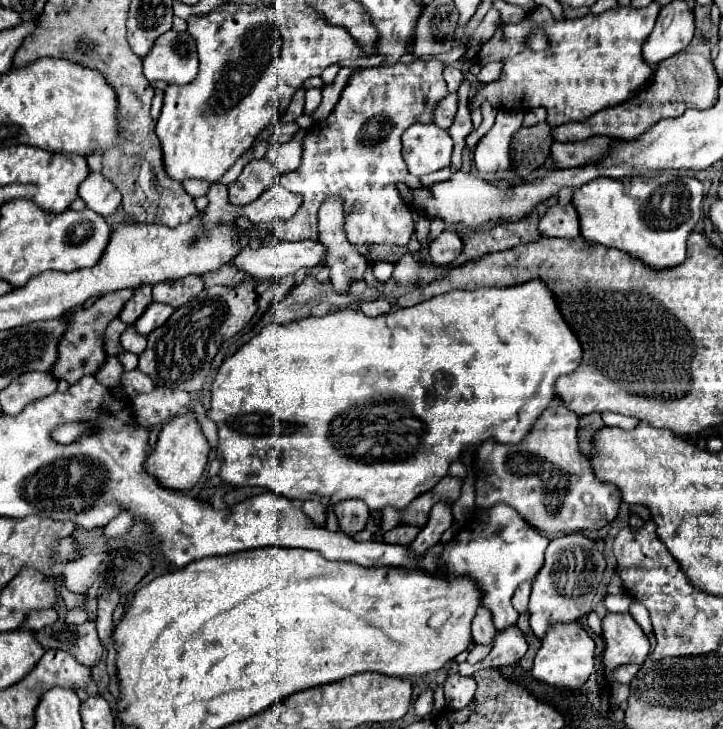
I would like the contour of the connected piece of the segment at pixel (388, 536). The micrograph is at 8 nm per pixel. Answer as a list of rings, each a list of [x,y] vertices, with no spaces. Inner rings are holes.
[[[397,525],[395,529],[391,529],[391,531],[383,533],[383,539],[385,539],[385,543],[411,545],[419,531],[421,531],[421,529],[419,529],[419,527],[413,527],[413,525]]]

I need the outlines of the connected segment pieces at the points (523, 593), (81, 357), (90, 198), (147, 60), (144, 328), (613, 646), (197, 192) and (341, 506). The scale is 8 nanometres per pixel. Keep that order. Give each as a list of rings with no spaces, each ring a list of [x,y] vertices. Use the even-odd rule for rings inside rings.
[[[531,581],[523,583],[515,595],[513,595],[513,607],[517,613],[525,613],[527,607],[529,607],[529,595],[531,595]]]
[[[121,289],[121,291],[105,293],[89,309],[77,309],[71,313],[69,331],[65,333],[65,339],[61,339],[61,357],[57,359],[57,367],[53,367],[51,371],[57,379],[65,379],[67,383],[77,383],[83,375],[95,375],[99,371],[99,367],[107,359],[105,329],[109,321],[121,313],[121,307],[127,303],[129,297],[133,297],[133,293],[135,289]]]
[[[91,173],[79,187],[79,197],[89,209],[109,217],[121,205],[121,193],[101,173]]]
[[[167,31],[161,39],[155,39],[151,51],[143,57],[143,73],[149,81],[187,85],[197,77],[197,69],[195,41],[187,31]]]
[[[151,303],[151,305],[145,309],[145,313],[133,323],[133,327],[135,327],[135,331],[137,331],[139,335],[149,335],[153,329],[161,327],[161,325],[169,319],[169,315],[171,315],[173,311],[175,311],[175,309],[169,307],[169,305]]]
[[[607,613],[603,619],[605,663],[609,667],[637,663],[641,665],[649,655],[649,639],[629,613]]]
[[[187,179],[187,181],[183,181],[183,187],[185,187],[185,191],[187,191],[193,199],[197,199],[197,197],[201,197],[201,195],[207,193],[209,183],[205,183],[203,179]]]
[[[345,501],[345,503],[337,503],[337,507],[333,507],[333,513],[339,519],[339,527],[343,533],[347,535],[355,535],[359,533],[367,519],[369,519],[369,509],[365,503],[361,501]]]

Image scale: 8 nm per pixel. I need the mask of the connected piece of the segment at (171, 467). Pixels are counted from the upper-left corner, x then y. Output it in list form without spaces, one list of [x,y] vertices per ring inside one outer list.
[[[187,409],[163,425],[157,445],[147,459],[147,471],[151,475],[155,475],[159,479],[159,483],[163,483],[163,485],[167,485],[171,489],[187,491],[199,481],[201,473],[205,471],[207,455],[209,455],[209,445],[201,431],[201,425],[195,417],[195,411]]]

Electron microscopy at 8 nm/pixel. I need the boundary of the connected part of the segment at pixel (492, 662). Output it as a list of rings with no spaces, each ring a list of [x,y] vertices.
[[[511,625],[495,635],[493,651],[479,663],[471,665],[466,661],[458,664],[458,673],[462,676],[472,676],[475,671],[485,667],[505,667],[517,663],[527,651],[527,641],[517,625]]]

